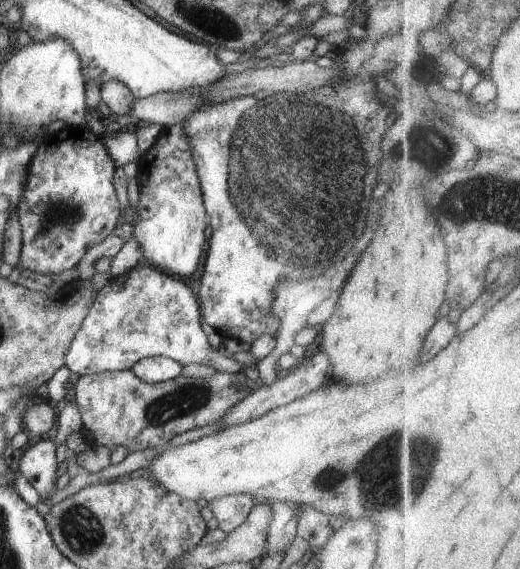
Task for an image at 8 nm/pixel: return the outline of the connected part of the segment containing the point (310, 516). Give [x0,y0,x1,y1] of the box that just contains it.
[297,504,334,550]

